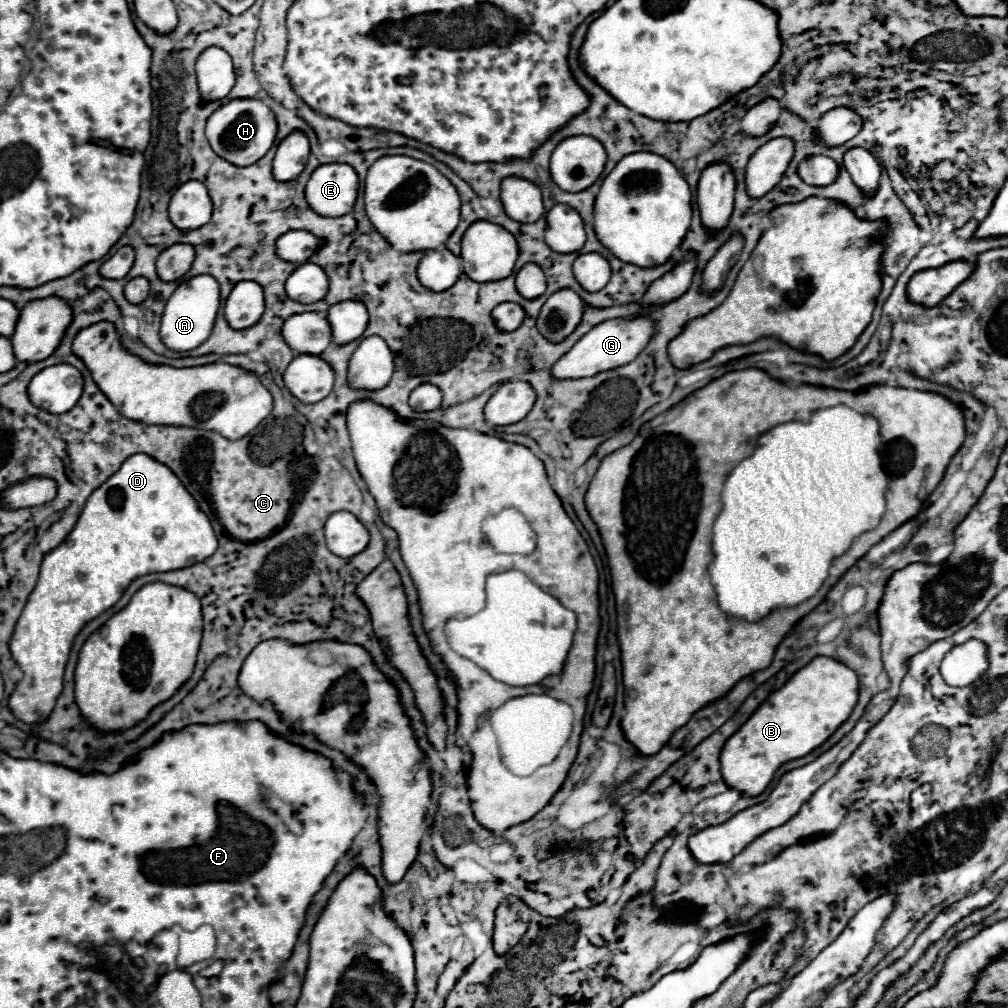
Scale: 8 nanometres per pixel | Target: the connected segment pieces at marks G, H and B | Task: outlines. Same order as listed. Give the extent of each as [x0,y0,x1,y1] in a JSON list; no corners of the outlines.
[[551,316,657,378],[205,98,277,166],[721,656,857,796]]

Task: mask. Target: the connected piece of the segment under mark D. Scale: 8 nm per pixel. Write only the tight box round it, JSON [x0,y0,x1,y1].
[9,454,217,724]

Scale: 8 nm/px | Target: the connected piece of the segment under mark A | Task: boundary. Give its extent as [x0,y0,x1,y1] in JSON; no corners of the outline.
[161,274,219,352]

